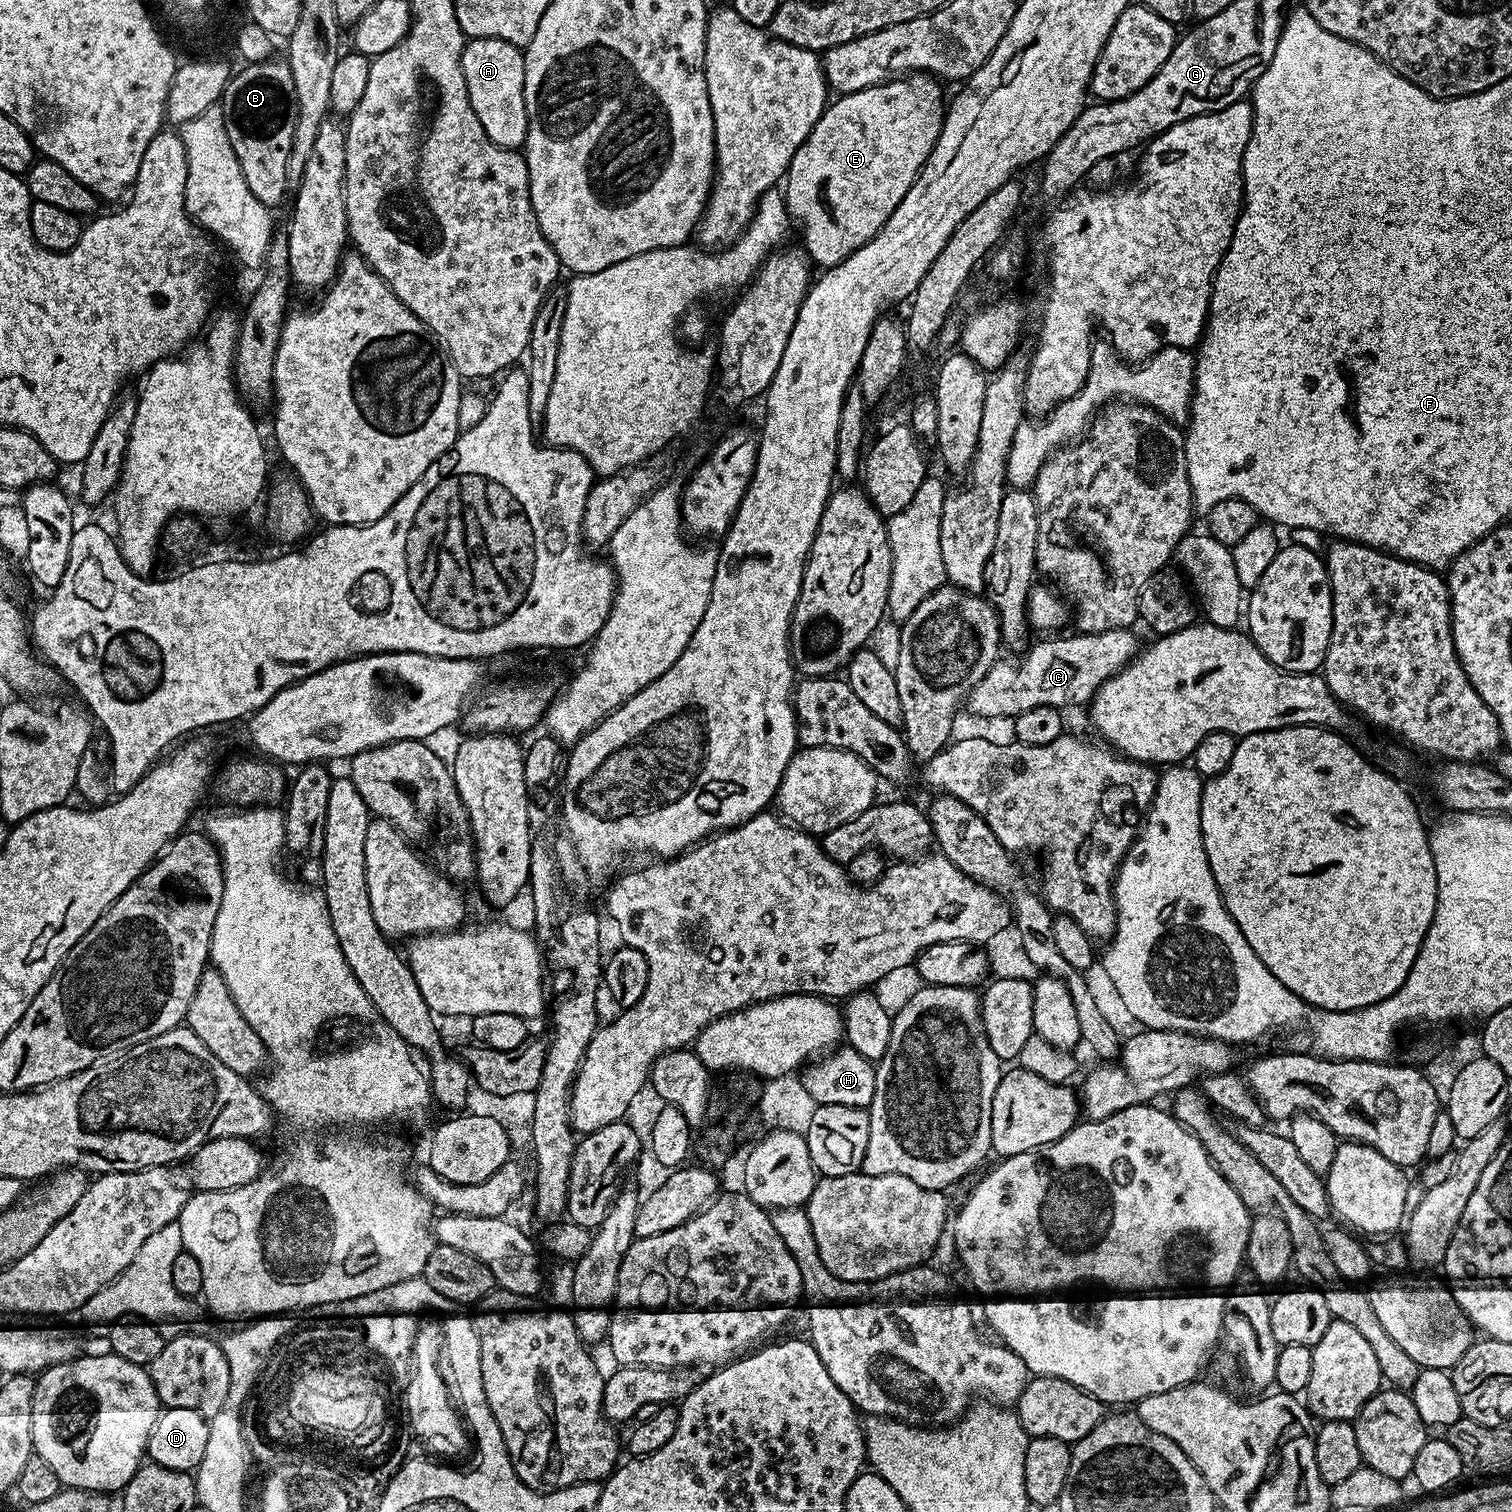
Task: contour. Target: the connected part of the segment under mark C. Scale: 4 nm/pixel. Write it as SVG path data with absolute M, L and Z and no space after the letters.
M1119 628L1105 632L1088 632L1064 636L1061 640L1040 640L1021 660L1020 665L1011 664L1005 658L997 659L990 666L986 678L974 686L966 701L966 712L972 716L981 716L984 720L1000 720L1003 716L1015 718L1026 714L1026 710L1034 710L1034 706L1050 706L1067 710L1075 704L1087 705L1096 692L1114 674L1118 674L1138 654L1135 631Z

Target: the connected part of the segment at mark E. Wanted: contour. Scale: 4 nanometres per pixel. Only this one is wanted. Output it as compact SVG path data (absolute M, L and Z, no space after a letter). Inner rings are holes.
M908 74L903 78L888 78L872 88L863 88L848 96L833 99L825 107L824 113L821 114L814 126L814 130L794 154L786 173L786 179L782 184L784 201L788 203L789 217L795 223L796 220L800 223L800 228L804 231L802 247L813 265L819 266L821 269L833 268L835 264L842 262L850 254L854 254L854 250L858 250L858 246L862 246L867 240L874 238L874 234L884 225L886 218L890 218L890 214L894 214L894 206L898 206L898 202L902 202L902 198L906 198L910 186L915 182L917 174L926 162L926 158L934 150L934 146L938 142L938 134L944 125L946 96L944 100L944 92L940 89L939 83L941 84L941 81L932 74Z

